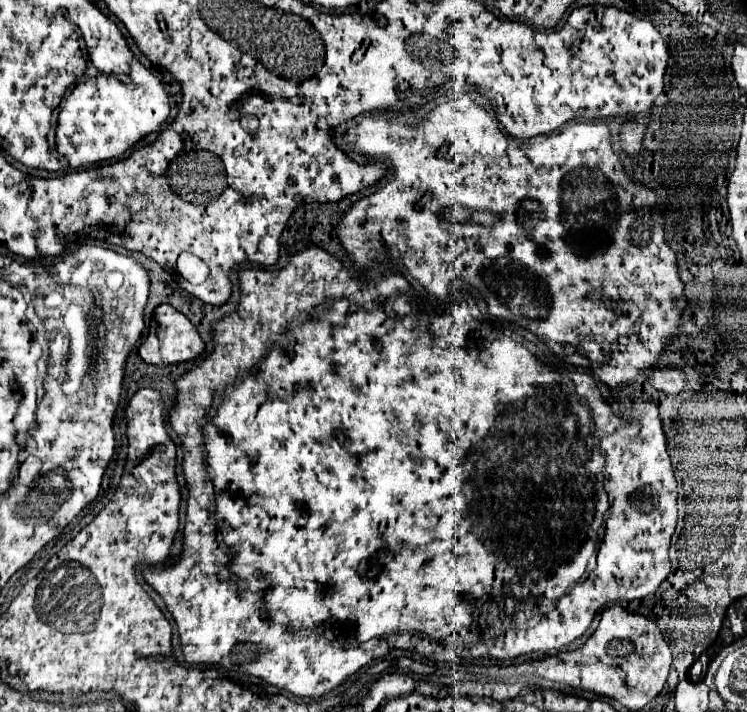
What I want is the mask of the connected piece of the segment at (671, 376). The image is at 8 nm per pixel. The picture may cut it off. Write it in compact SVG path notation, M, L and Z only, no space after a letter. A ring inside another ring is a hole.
M652 367L646 383L668 395L678 395L688 387L686 375L680 367Z

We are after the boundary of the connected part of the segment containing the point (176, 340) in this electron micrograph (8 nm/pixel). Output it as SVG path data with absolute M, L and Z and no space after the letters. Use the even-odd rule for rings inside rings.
M158 305L154 309L152 321L150 321L148 337L144 339L144 343L138 349L138 357L152 365L170 365L170 363L190 361L190 359L198 357L202 351L204 351L204 341L200 339L196 327L172 305Z

